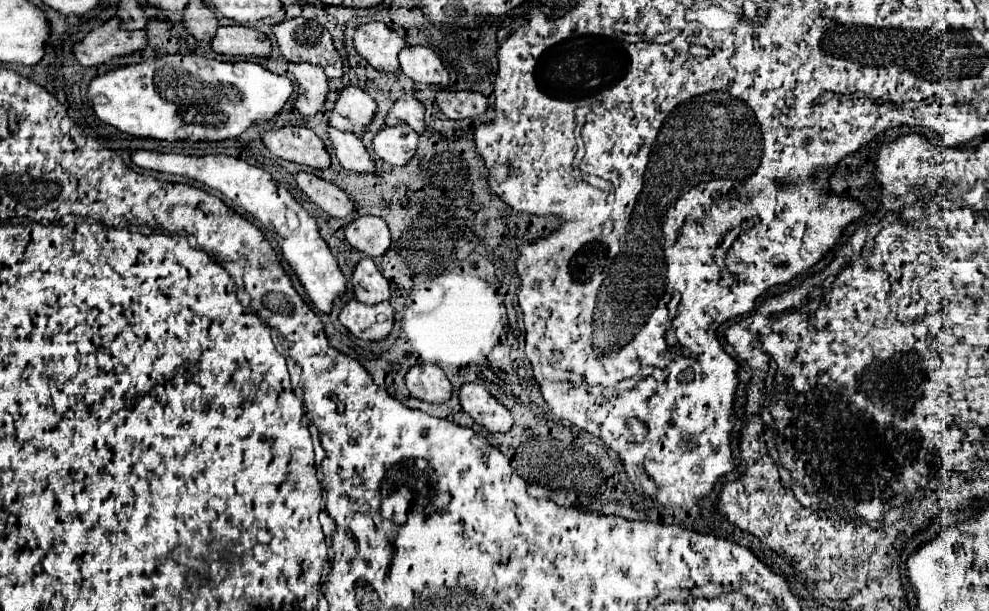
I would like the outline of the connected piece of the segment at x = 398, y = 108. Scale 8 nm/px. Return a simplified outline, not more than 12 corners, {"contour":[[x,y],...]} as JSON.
{"contour":[[403,95],[389,111],[387,125],[407,123],[425,131],[425,107]]}

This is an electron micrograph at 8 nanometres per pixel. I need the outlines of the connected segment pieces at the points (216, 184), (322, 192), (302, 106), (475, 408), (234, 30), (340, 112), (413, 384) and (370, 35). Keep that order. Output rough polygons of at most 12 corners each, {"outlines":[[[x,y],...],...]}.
{"outlines":[[[137,151],[199,181],[275,231],[323,313],[347,293],[315,219],[259,167],[227,155]],[[313,173],[295,177],[299,189],[325,213],[345,219],[353,201]],[[291,63],[299,83],[295,109],[305,117],[325,111],[329,79],[309,63]],[[483,385],[461,389],[463,411],[487,431],[507,433],[513,417]],[[219,27],[213,51],[271,57],[271,41],[253,27]],[[355,85],[339,91],[331,127],[361,135],[375,101]],[[435,365],[407,373],[411,397],[427,403],[451,399],[453,385]],[[383,23],[355,29],[355,49],[377,71],[399,71],[409,43]]]}

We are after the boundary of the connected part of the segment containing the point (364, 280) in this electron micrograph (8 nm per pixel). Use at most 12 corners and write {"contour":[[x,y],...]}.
{"contour":[[371,257],[353,273],[355,299],[367,305],[391,297],[389,281]]}

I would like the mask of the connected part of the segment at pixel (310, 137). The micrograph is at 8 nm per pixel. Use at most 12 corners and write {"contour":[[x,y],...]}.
{"contour":[[305,127],[265,133],[273,155],[313,169],[327,169],[323,141]]}

